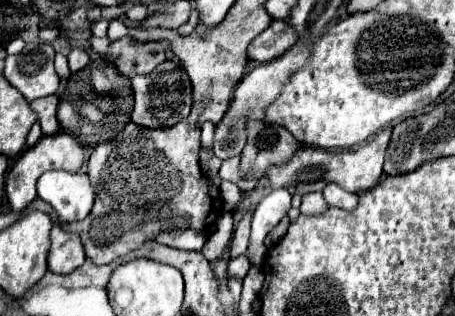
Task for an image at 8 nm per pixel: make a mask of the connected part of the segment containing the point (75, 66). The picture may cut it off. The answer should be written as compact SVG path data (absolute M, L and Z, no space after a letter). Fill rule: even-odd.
M74 48L74 50L68 54L68 66L70 66L70 72L82 70L88 62L90 62L90 58L88 58L88 54L86 54L84 50Z

